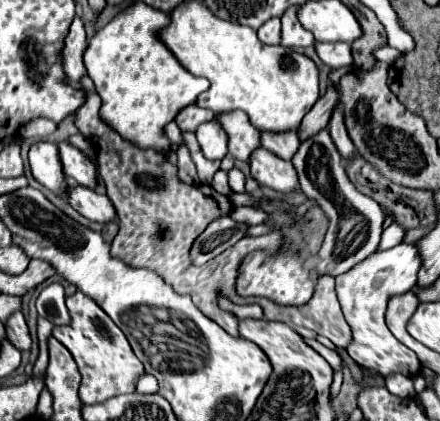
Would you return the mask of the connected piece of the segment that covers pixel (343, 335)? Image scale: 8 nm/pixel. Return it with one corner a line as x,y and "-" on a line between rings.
318,275
316,285
314,285
314,295
308,303
304,305
276,305
276,301
268,301
268,297
260,297
260,305
264,309
264,317
276,317
276,321
288,323
288,325
302,325
308,327
312,331
316,331
318,335
328,337
334,345
338,347
346,347
352,339
350,327
342,315
338,297
336,297
336,289
334,289
334,277
332,275

